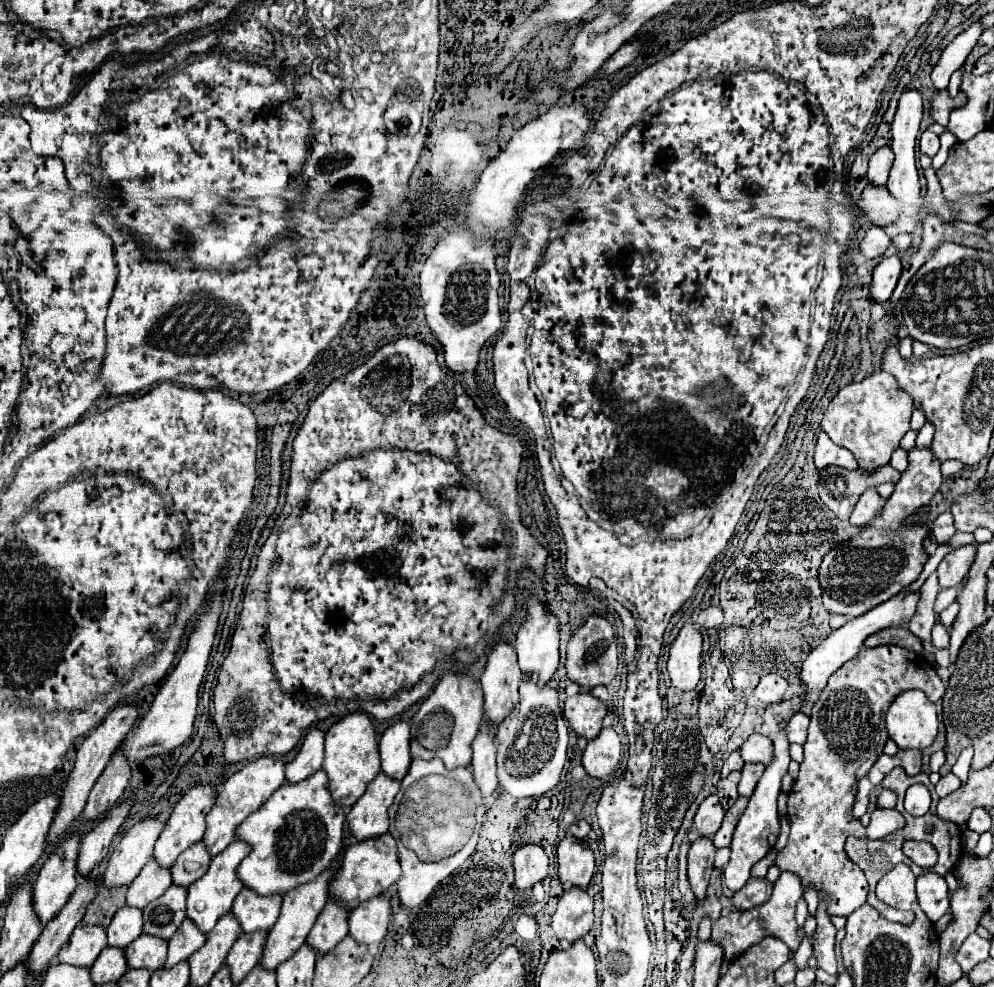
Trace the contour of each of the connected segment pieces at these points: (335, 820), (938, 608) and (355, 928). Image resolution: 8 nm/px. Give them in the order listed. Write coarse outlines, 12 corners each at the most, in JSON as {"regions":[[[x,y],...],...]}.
{"regions":[[[325,771],[235,829],[239,881],[285,895],[327,871],[345,811]],[[957,589],[939,591],[935,613],[939,615],[949,603],[955,601]],[[383,895],[349,915],[349,937],[379,945],[391,907]]]}

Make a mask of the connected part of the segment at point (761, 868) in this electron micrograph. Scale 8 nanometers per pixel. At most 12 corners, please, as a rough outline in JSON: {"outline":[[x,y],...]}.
{"outline":[[769,851],[765,859],[753,865],[751,877],[765,877],[777,851]]}

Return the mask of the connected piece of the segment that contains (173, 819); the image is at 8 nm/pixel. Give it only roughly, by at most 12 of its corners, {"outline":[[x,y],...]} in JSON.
{"outline":[[209,785],[193,787],[173,807],[153,859],[169,869],[199,843],[215,803]]}

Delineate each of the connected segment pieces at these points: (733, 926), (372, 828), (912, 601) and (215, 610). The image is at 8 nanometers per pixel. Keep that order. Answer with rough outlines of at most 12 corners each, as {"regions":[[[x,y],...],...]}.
{"regions":[[[785,871],[767,903],[731,911],[713,923],[711,941],[723,963],[779,937],[795,952],[797,875]],[[379,773],[347,815],[357,841],[389,829],[399,781]],[[903,589],[835,629],[801,667],[807,691],[827,679],[863,641],[907,625],[921,591]],[[213,585],[177,667],[119,751],[131,765],[193,733],[197,693],[221,613]]]}

